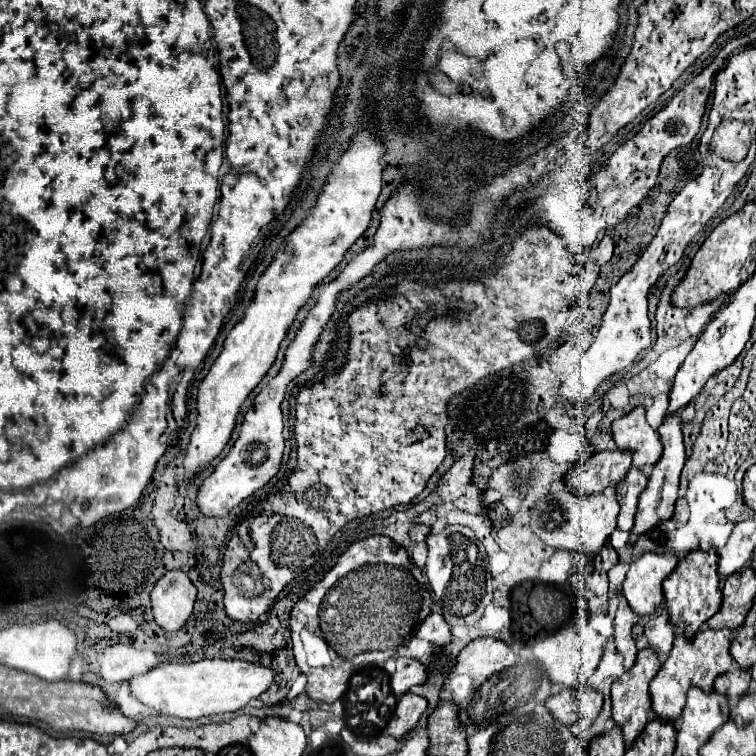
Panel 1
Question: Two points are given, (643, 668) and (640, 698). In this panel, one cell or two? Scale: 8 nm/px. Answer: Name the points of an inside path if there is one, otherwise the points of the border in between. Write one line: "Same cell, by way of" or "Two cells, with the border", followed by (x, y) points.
Same cell, by way of (639, 682)

